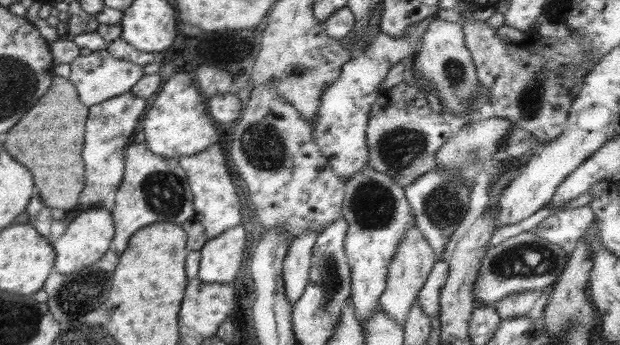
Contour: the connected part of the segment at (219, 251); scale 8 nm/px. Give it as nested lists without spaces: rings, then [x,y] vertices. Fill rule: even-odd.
[[[242,225],[207,239],[200,250],[198,277],[206,283],[233,282],[247,256],[247,236]]]

